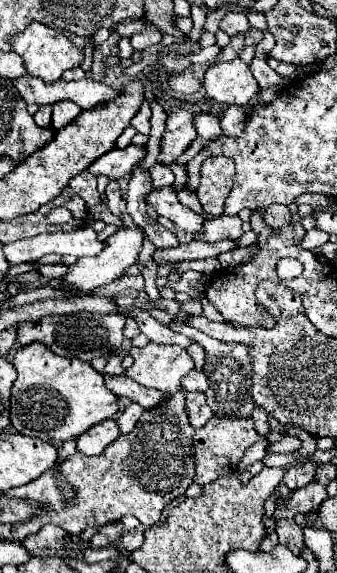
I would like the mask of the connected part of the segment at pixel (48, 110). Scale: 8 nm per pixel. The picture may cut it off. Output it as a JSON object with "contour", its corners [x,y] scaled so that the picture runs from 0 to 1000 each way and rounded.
{"contour":[[[142,183],[142,187],[119,187],[113,190],[113,197],[101,201],[101,211],[107,211],[107,218],[113,222],[125,222],[125,225],[136,225],[136,222],[148,222],[148,201],[154,201],[154,187]]]}

